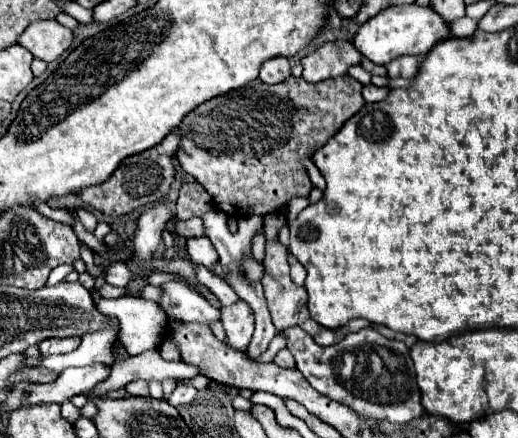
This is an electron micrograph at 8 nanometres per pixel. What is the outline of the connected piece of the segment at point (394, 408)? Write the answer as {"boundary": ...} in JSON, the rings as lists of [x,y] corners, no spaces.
{"boundary":[[[300,326],[282,334],[286,336],[286,348],[296,360],[296,368],[320,394],[350,406],[358,414],[390,422],[410,422],[424,414],[410,348],[404,342],[388,340],[372,328],[352,332],[328,348],[318,346]]]}

